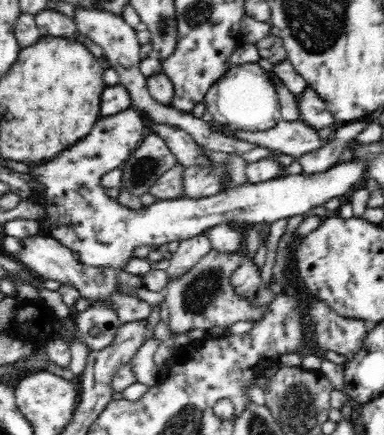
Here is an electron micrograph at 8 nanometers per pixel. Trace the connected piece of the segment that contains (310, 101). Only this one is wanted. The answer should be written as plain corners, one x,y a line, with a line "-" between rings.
308,88
297,96
300,120
314,131
322,131
338,126
337,119
328,109
326,102
312,89

